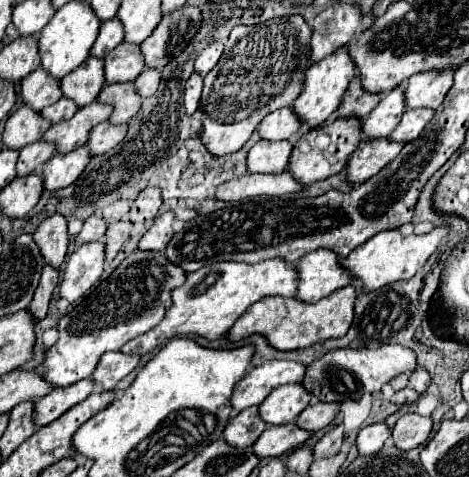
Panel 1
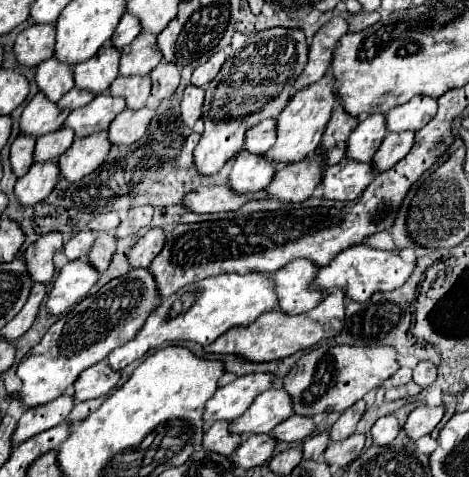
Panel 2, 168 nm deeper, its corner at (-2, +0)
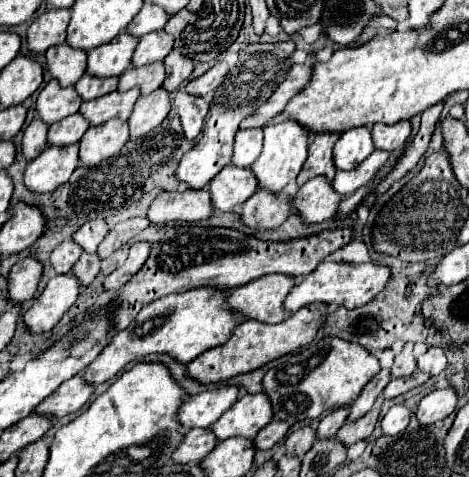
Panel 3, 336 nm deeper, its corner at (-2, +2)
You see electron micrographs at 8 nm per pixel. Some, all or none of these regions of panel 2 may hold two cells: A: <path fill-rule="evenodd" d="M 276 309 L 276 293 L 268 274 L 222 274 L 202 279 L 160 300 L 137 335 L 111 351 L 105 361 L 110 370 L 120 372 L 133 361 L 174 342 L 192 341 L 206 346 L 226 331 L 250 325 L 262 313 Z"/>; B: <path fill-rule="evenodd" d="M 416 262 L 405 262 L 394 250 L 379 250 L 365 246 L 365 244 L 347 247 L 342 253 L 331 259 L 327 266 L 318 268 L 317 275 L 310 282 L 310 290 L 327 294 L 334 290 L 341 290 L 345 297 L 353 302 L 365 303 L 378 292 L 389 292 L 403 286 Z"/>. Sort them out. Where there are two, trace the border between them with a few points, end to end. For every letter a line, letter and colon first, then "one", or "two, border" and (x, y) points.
A: one
B: one

